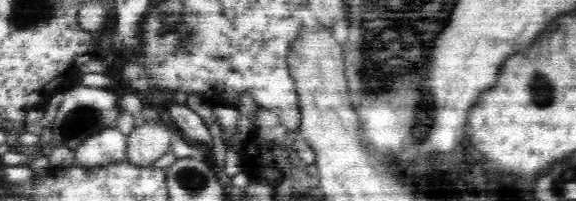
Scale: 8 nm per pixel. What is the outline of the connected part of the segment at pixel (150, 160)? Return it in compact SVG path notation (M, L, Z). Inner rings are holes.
M146 120L128 136L125 160L141 168L150 167L157 159L171 151L173 139L175 135L169 127Z

